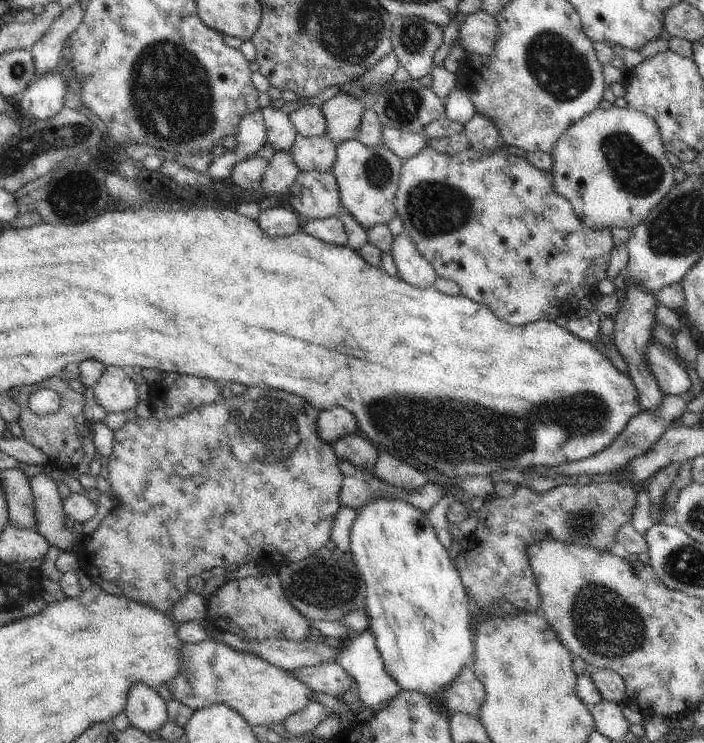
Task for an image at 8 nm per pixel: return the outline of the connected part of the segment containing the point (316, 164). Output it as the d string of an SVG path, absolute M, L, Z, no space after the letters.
M297 134L289 152L300 172L325 173L334 164L336 147L337 145L322 134L310 138Z

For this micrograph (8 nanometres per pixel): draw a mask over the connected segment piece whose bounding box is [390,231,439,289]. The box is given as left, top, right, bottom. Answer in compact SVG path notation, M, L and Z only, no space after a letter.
M406 231L393 238L390 251L400 278L404 278L408 284L425 289L436 282L439 276L434 267L418 252Z

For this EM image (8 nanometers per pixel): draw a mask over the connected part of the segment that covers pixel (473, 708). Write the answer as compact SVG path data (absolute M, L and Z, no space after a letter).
M472 667L464 669L456 681L441 693L443 705L448 707L451 714L480 716L484 704L484 687L475 675Z

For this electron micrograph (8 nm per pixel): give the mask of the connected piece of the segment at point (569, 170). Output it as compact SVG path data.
M596 109L558 138L550 154L554 190L566 197L578 220L591 229L633 229L676 184L656 121L636 109Z

